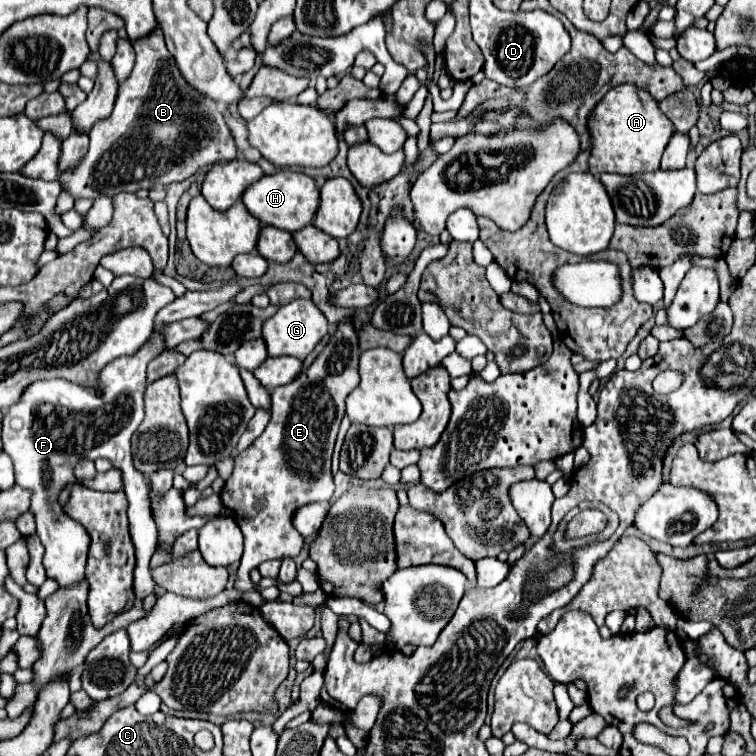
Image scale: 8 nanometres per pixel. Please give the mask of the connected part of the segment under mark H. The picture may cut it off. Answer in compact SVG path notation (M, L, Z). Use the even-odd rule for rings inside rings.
M280 170L272 176L262 176L258 184L252 184L244 196L242 202L246 204L248 212L258 218L264 226L274 226L286 232L298 232L314 222L318 204L320 204L320 190L316 188L316 182L298 170Z

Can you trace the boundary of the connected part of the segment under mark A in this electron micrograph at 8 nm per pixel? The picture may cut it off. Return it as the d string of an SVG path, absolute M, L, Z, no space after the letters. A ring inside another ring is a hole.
M632 84L612 88L604 100L600 100L596 112L592 112L592 156L590 174L600 176L602 172L616 172L624 176L652 172L660 168L660 158L668 140L674 134L674 124L662 114L658 102L648 90Z

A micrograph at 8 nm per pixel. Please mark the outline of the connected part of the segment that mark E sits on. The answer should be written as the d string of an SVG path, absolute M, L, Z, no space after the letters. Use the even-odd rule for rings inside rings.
M346 316L336 324L336 330L326 344L326 348L316 356L316 360L304 370L296 380L286 386L272 390L272 418L262 436L244 452L234 458L234 472L224 484L224 504L234 512L234 520L238 522L244 534L244 554L240 560L240 568L236 572L234 588L238 592L250 592L252 580L250 570L258 568L264 560L298 556L304 544L300 532L296 532L292 518L300 506L312 502L328 502L334 494L334 478L330 470L334 442L338 434L340 420L344 416L344 400L358 386L358 334L354 328L354 318Z

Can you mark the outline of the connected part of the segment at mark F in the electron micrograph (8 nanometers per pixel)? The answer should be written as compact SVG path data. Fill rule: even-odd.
M152 334L152 340L148 340L148 344L144 344L144 348L136 354L136 356L128 356L128 358L120 358L114 360L112 366L108 366L108 370L104 370L102 374L102 396L96 394L92 388L80 388L78 384L72 384L68 380L40 380L40 382L32 382L20 396L20 400L16 404L12 404L8 408L8 412L4 414L4 422L2 422L2 442L4 442L4 452L12 458L14 464L14 474L16 474L16 484L30 490L32 492L32 510L34 510L34 520L38 526L38 536L46 548L44 552L44 568L46 568L46 576L56 578L60 586L68 586L76 580L82 580L84 576L84 568L86 568L86 556L88 556L88 548L90 548L90 536L84 530L84 526L76 520L72 520L66 512L64 506L58 502L58 496L62 492L62 488L66 488L68 484L76 482L72 468L76 466L76 462L80 458L106 458L112 462L112 468L120 470L122 474L122 482L124 482L124 492L130 500L130 508L128 508L128 520L130 520L130 536L132 542L136 546L136 570L134 570L134 594L138 594L140 598L146 598L154 588L154 580L150 574L150 558L156 550L156 538L158 538L158 530L156 530L156 522L152 518L152 506L150 506L150 486L148 480L144 478L142 472L138 472L132 464L132 454L130 454L130 438L136 432L136 428L142 422L144 416L144 390L146 390L146 366L148 362L158 356L158 352L162 352L162 340L158 338L158 334ZM40 406L50 406L50 410L54 414L42 416L42 424L38 424L38 408Z

